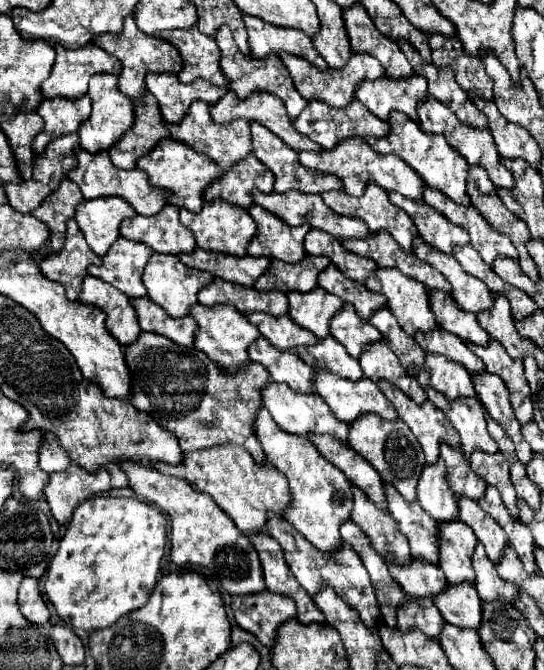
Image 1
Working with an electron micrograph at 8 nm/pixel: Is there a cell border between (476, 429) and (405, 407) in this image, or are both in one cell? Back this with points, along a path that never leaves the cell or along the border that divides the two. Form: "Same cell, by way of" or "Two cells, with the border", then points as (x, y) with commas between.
Two cells, with the border (427, 400), (440, 409), (448, 418), (449, 424), (456, 428), (460, 436), (459, 446)

